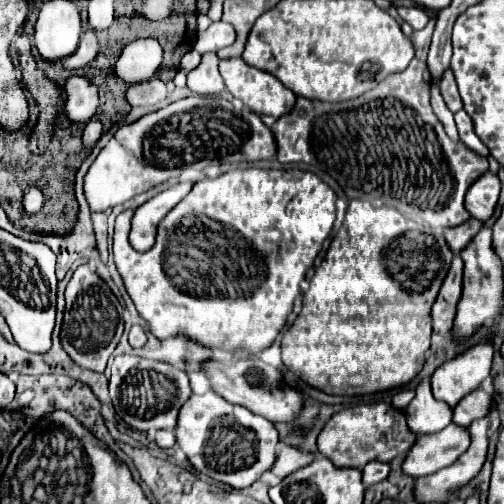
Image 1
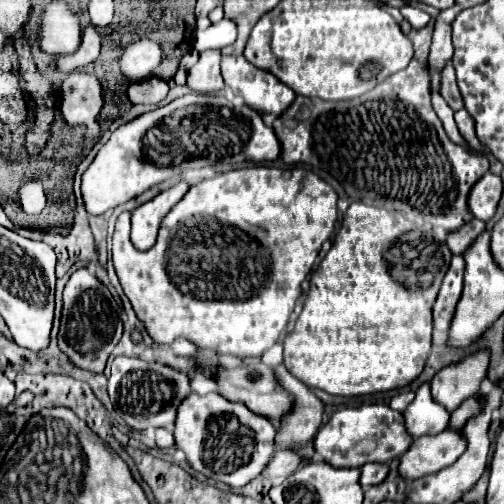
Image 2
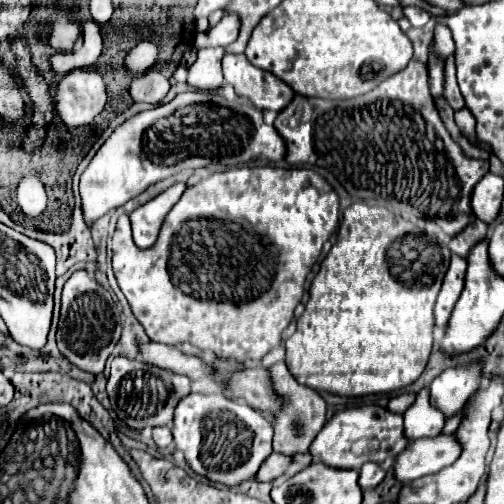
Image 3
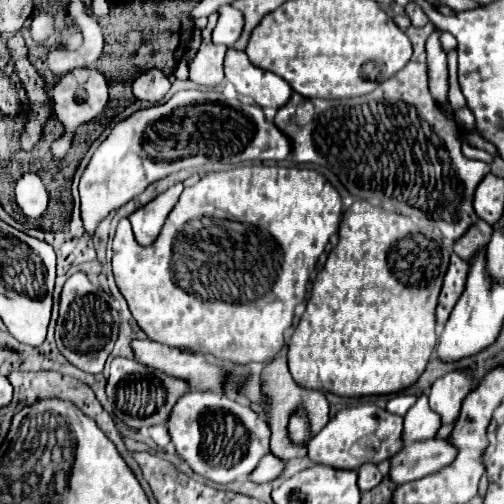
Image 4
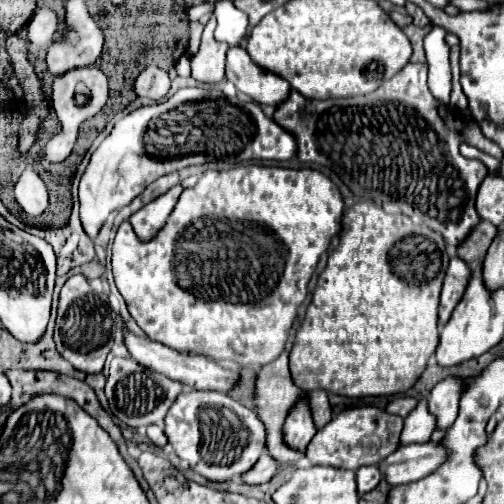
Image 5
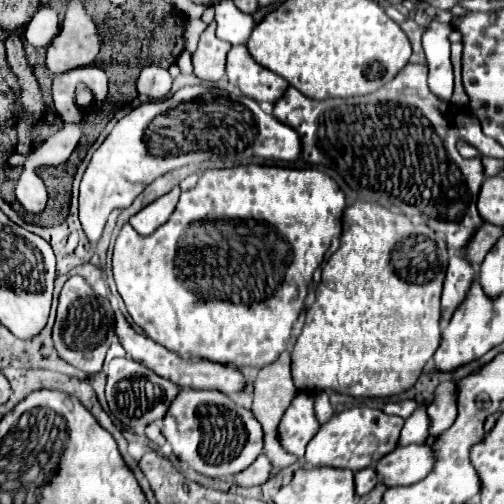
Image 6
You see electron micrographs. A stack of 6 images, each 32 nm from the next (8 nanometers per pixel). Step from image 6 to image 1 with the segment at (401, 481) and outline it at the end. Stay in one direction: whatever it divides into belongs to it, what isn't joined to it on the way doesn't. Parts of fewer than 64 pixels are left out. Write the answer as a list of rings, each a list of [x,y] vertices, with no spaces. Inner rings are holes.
[[[448,424],[436,434],[424,434],[416,438],[416,444],[408,450],[402,470],[412,476],[428,476],[440,468],[450,466],[470,446],[470,436],[464,426]]]

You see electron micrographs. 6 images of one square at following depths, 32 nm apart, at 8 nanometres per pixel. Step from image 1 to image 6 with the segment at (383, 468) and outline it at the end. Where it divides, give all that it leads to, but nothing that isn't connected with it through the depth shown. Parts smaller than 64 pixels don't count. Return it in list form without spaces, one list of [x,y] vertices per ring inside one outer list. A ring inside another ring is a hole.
[[[362,468],[354,474],[354,486],[356,486],[356,496],[368,494],[374,486],[378,484],[378,474],[374,468]]]

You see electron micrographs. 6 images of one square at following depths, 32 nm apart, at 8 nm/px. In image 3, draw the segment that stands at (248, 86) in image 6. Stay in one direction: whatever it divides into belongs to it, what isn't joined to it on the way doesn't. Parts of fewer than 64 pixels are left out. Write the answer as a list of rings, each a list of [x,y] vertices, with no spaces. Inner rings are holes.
[[[226,54],[224,60],[222,60],[222,68],[224,68],[224,78],[226,78],[226,82],[234,86],[236,94],[250,98],[250,102],[252,102],[256,108],[260,108],[260,110],[270,108],[270,110],[280,112],[280,110],[292,100],[292,96],[294,96],[292,88],[290,88],[286,82],[282,82],[282,80],[280,80],[278,76],[274,76],[272,72],[266,72],[266,70],[260,70],[260,68],[252,66],[244,54]]]

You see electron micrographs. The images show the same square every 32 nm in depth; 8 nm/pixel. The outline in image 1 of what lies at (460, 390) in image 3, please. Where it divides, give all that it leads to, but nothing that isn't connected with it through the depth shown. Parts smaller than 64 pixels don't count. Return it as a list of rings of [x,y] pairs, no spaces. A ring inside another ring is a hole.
[[[486,342],[442,364],[432,376],[434,398],[454,408],[464,396],[474,392],[480,386],[480,382],[490,374],[492,354],[492,342]]]

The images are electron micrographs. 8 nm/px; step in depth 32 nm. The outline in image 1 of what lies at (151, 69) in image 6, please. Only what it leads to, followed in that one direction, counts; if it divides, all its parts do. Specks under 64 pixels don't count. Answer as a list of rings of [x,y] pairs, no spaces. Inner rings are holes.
[[[152,78],[148,82],[132,84],[126,92],[126,98],[132,106],[152,106],[166,98],[166,86],[158,78]]]

